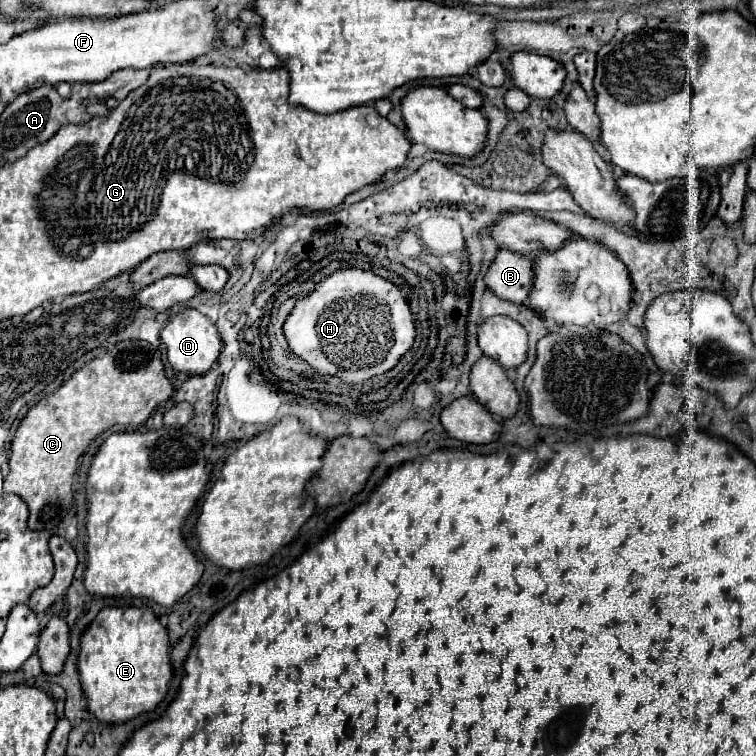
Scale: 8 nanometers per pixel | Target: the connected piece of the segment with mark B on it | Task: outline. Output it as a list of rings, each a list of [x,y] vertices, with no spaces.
[[[500,249],[486,273],[488,289],[512,303],[524,303],[534,283],[534,265],[526,255]]]

